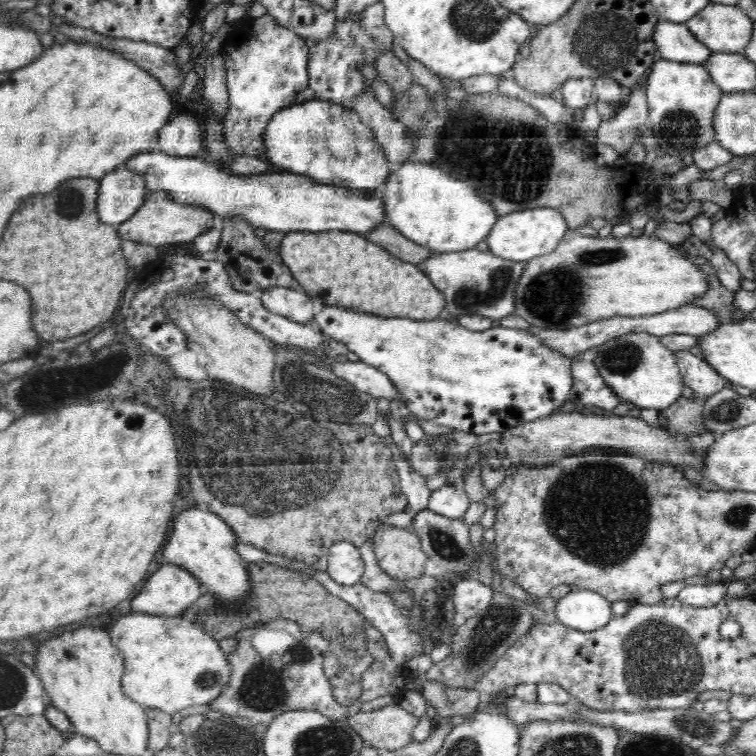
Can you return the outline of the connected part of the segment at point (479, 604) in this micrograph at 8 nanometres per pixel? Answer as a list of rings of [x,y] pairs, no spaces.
[[[468,575],[453,587],[453,603],[456,614],[468,621],[487,612],[493,597],[492,587],[484,585],[475,575]]]

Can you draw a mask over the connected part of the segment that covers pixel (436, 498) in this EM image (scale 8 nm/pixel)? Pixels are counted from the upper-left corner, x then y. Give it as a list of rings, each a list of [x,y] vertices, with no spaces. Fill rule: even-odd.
[[[463,485],[443,486],[432,492],[427,510],[446,518],[463,519],[470,504]]]

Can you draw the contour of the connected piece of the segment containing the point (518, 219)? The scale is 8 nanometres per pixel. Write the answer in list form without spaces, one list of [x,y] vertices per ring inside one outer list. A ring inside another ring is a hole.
[[[548,206],[548,208],[534,208],[534,210],[524,210],[499,217],[485,239],[492,254],[514,262],[524,262],[550,254],[569,230],[564,213]]]

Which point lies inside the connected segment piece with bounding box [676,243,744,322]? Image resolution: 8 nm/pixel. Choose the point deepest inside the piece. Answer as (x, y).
(721, 300)

